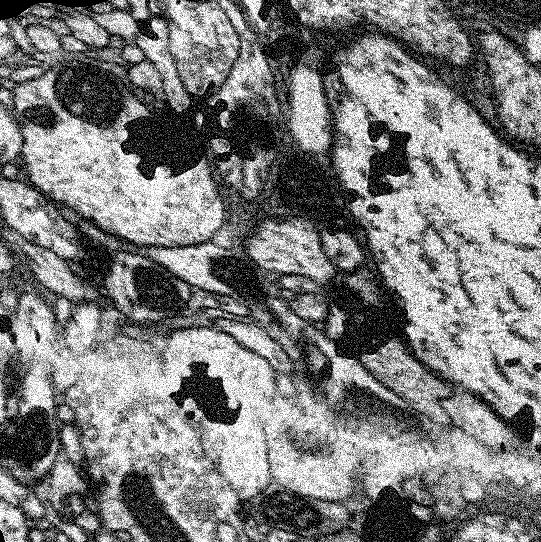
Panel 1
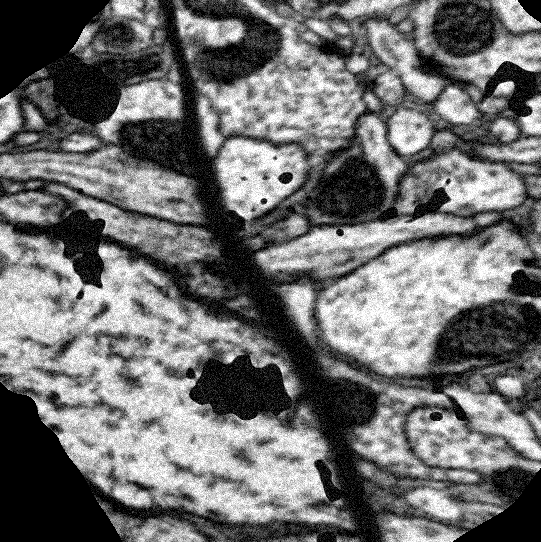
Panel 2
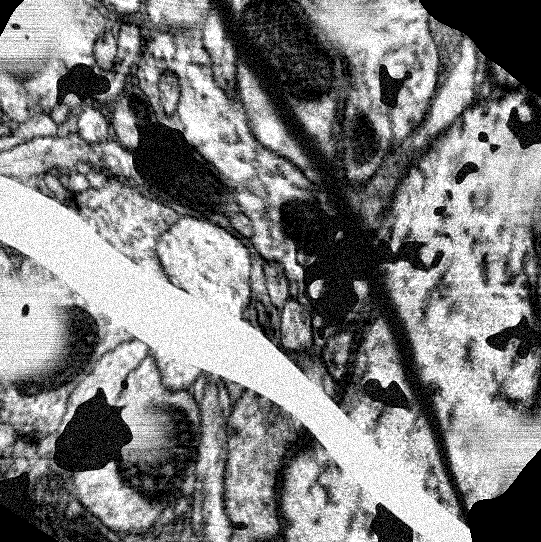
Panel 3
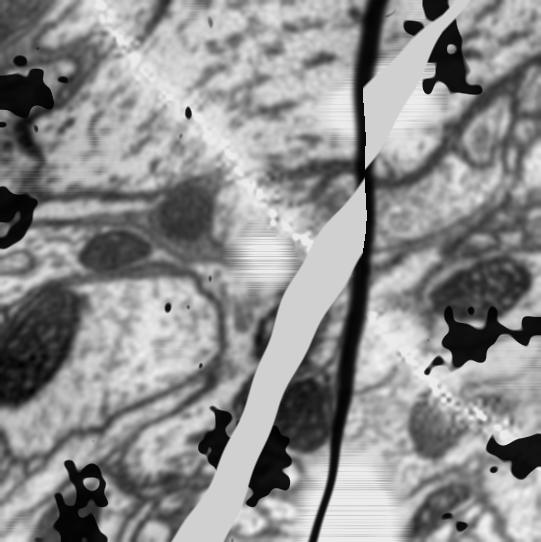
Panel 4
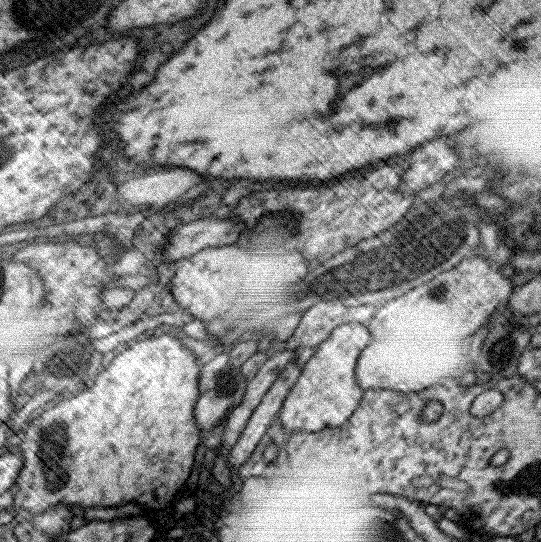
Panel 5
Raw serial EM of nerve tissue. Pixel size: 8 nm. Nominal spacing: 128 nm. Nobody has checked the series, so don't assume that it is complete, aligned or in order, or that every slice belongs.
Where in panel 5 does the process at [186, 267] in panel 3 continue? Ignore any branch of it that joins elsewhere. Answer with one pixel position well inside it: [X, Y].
[326, 394]

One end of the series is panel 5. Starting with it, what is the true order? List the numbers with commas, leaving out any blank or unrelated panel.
5, 1, 2, 4, 3

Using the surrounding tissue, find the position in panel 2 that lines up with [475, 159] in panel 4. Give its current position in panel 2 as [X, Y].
[40, 205]

